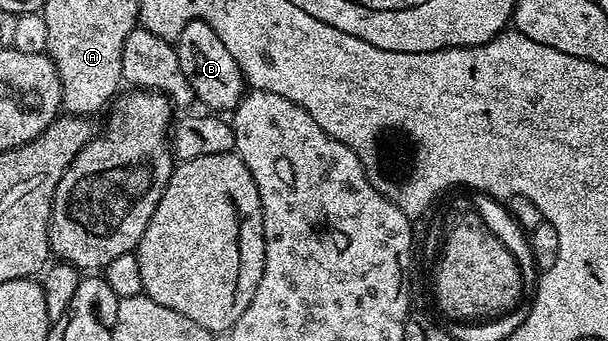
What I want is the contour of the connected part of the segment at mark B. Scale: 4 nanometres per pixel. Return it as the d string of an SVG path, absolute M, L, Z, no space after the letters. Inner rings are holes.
M201 19L188 22L183 32L174 42L176 57L179 58L180 71L187 77L194 98L215 113L229 113L237 107L247 84L235 57L227 50L227 45L219 40L215 29Z

